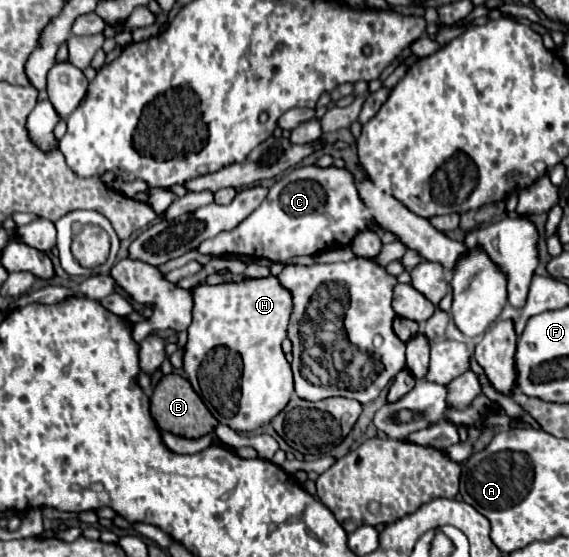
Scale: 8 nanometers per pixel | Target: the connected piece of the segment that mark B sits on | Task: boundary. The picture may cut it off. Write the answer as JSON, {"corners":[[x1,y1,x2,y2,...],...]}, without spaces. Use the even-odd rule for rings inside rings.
{"corners":[[177,374,163,376,161,382,155,386,155,392,151,396,151,416,159,430,171,432,181,438,191,438,191,440,211,434,217,426,217,420,201,402,201,398,195,394,195,390,189,386,189,382]]}

